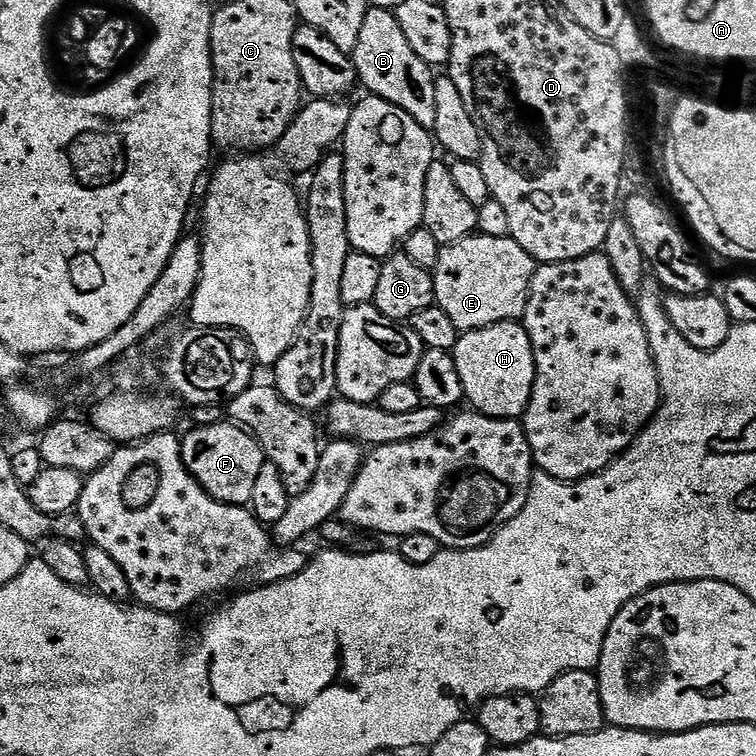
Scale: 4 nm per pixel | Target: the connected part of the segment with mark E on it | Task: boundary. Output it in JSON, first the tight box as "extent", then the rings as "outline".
{"extent":[432,234,537,333],"outline":[[[473,234],[453,244],[445,244],[441,247],[432,277],[436,291],[435,305],[446,312],[461,333],[473,332],[476,328],[485,328],[503,320],[519,321],[526,310],[530,282],[537,267],[536,260],[530,258],[530,254],[526,254],[526,250],[522,250],[522,246],[518,246],[518,242],[514,242],[509,235],[490,238]]]}

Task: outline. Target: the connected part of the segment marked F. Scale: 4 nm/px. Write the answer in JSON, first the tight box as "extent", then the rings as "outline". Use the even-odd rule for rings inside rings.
{"extent":[180,424,266,506],"outline":[[[208,424],[205,428],[196,428],[180,445],[182,462],[191,476],[200,483],[202,490],[223,504],[248,506],[252,503],[254,482],[258,482],[258,473],[266,462],[259,442],[248,433],[248,429],[239,424]]]}

